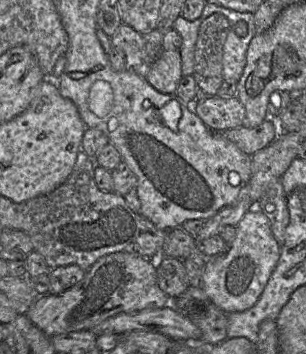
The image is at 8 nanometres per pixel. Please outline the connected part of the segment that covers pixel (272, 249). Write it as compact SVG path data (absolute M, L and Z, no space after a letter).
M251 208L236 227L235 239L222 253L210 257L201 278L202 290L226 313L245 311L257 302L281 254L270 221L260 208Z

